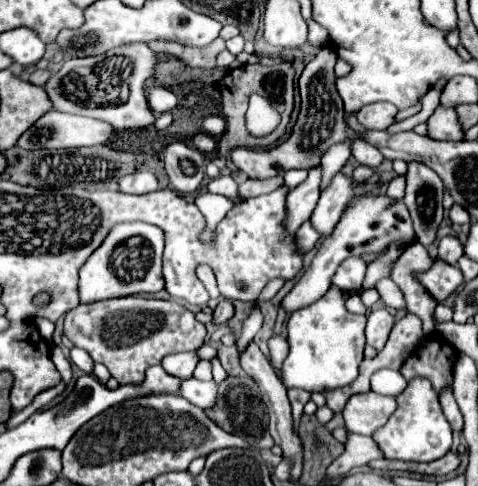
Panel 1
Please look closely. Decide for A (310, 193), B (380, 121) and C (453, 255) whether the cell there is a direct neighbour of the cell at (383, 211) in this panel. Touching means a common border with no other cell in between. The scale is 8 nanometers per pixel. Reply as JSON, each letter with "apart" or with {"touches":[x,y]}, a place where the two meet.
{"A":"apart","B":"apart","C":"apart"}

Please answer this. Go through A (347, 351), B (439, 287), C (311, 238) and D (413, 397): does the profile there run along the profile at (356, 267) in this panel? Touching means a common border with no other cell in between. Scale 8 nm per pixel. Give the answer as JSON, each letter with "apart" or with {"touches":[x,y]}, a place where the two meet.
{"A":{"touches":[339,288]},"B":"apart","C":"apart","D":"apart"}

